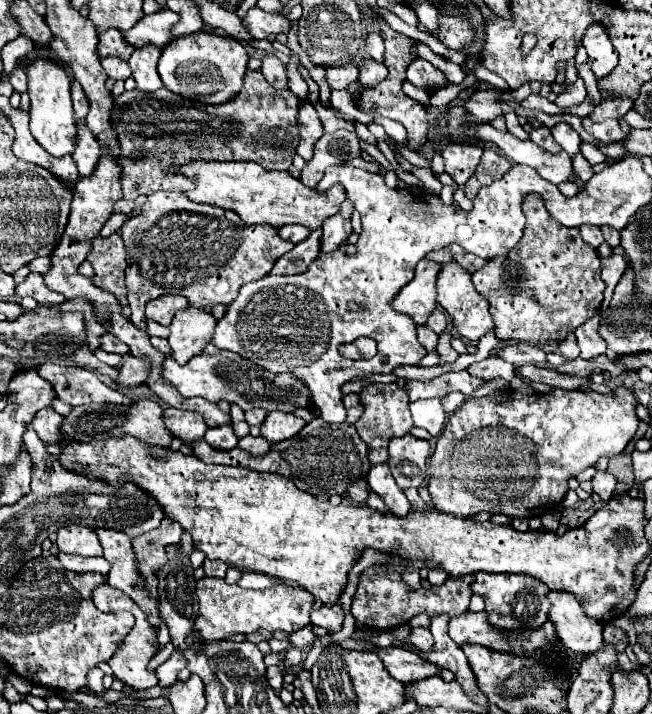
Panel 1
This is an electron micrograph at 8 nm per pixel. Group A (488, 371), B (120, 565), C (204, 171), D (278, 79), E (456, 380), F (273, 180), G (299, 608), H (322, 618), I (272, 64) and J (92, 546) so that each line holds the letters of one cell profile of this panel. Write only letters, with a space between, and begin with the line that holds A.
A
B
C F
D I
E
G
H
J

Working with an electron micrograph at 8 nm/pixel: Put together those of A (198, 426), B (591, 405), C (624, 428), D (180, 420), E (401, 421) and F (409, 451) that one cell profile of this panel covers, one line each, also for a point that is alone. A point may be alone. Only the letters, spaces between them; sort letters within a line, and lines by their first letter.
A D
B C
E
F

